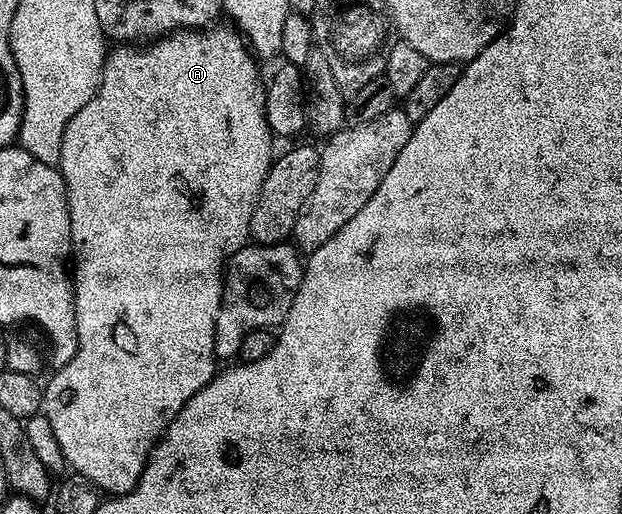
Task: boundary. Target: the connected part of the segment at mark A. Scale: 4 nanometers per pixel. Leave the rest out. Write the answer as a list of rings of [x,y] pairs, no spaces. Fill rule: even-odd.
[[[211,25],[201,29],[192,31],[173,31],[170,35],[163,35],[161,39],[147,42],[145,45],[118,45],[113,48],[106,56],[106,64],[102,66],[102,80],[98,86],[98,91],[92,97],[92,101],[88,101],[88,105],[84,105],[84,109],[80,109],[80,113],[76,113],[76,117],[72,117],[72,121],[68,121],[68,125],[64,129],[64,145],[60,145],[60,161],[57,166],[62,172],[62,180],[66,183],[66,200],[70,206],[70,242],[72,244],[72,286],[74,288],[74,312],[76,313],[76,333],[78,334],[78,348],[76,349],[76,357],[72,357],[72,361],[68,361],[68,365],[58,367],[55,375],[50,380],[45,381],[44,390],[42,392],[41,414],[46,415],[46,423],[50,426],[50,431],[54,434],[54,439],[58,442],[58,447],[62,450],[62,455],[66,458],[66,463],[71,467],[75,476],[84,478],[93,483],[99,492],[105,493],[107,496],[127,495],[134,486],[140,481],[142,470],[145,469],[150,454],[154,452],[154,447],[159,439],[162,438],[168,425],[176,417],[176,413],[180,413],[180,409],[192,397],[196,397],[196,393],[200,393],[200,389],[204,389],[204,385],[208,385],[208,381],[212,381],[216,374],[216,356],[214,353],[214,326],[216,325],[216,317],[218,310],[222,304],[222,280],[227,262],[230,256],[235,255],[240,248],[247,246],[250,239],[250,218],[254,212],[254,206],[258,200],[260,189],[264,185],[266,175],[270,171],[270,164],[276,158],[276,150],[274,151],[274,143],[272,140],[272,132],[269,123],[266,120],[266,88],[264,79],[258,76],[259,60],[252,54],[247,42],[242,38],[241,31],[233,26],[218,27],[219,25]]]

